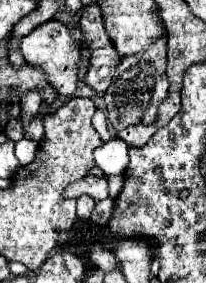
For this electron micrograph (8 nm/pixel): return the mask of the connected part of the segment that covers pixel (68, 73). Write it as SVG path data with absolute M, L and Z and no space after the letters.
M47 21L39 27L35 27L27 37L21 39L19 43L21 53L25 61L33 67L41 67L45 75L49 75L49 81L53 87L57 87L59 95L73 97L77 87L79 87L79 61L81 61L81 41L71 37L71 31L61 23L61 21Z

